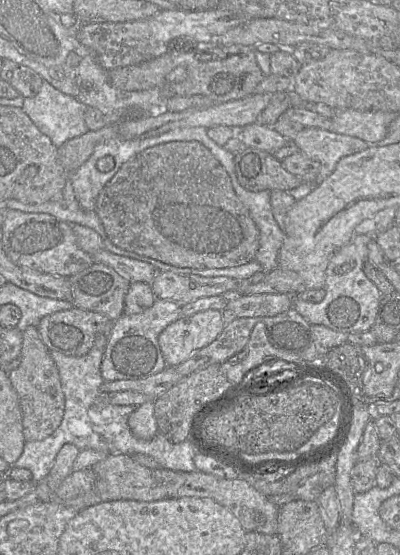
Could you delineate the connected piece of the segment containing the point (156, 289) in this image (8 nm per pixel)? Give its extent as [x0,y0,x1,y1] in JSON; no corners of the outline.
[150,271,229,307]

